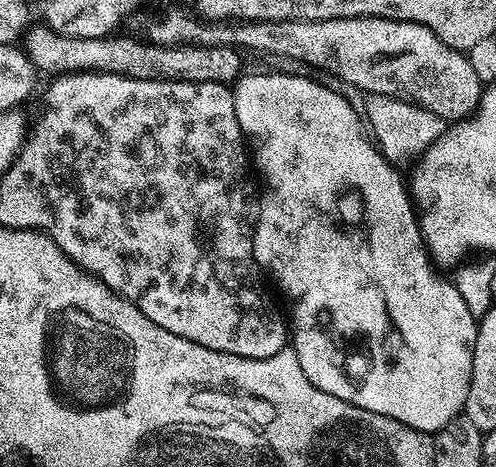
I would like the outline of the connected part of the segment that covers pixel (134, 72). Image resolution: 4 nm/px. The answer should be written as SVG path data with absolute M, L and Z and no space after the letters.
M45 24L31 25L21 35L20 46L25 50L35 71L42 70L49 76L60 74L119 74L136 80L160 80L162 82L215 82L230 84L239 77L239 51L233 46L162 46L138 38L118 38L117 33L105 38L77 38L64 36Z

